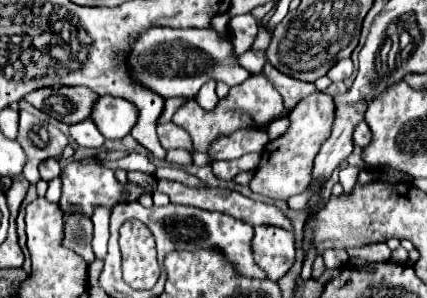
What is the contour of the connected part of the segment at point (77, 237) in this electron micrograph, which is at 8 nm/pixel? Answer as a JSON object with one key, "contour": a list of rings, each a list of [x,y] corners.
{"contour":[[[69,216],[65,218],[65,238],[63,246],[77,252],[87,264],[95,260],[91,250],[91,238],[93,238],[93,224],[81,216]]]}

